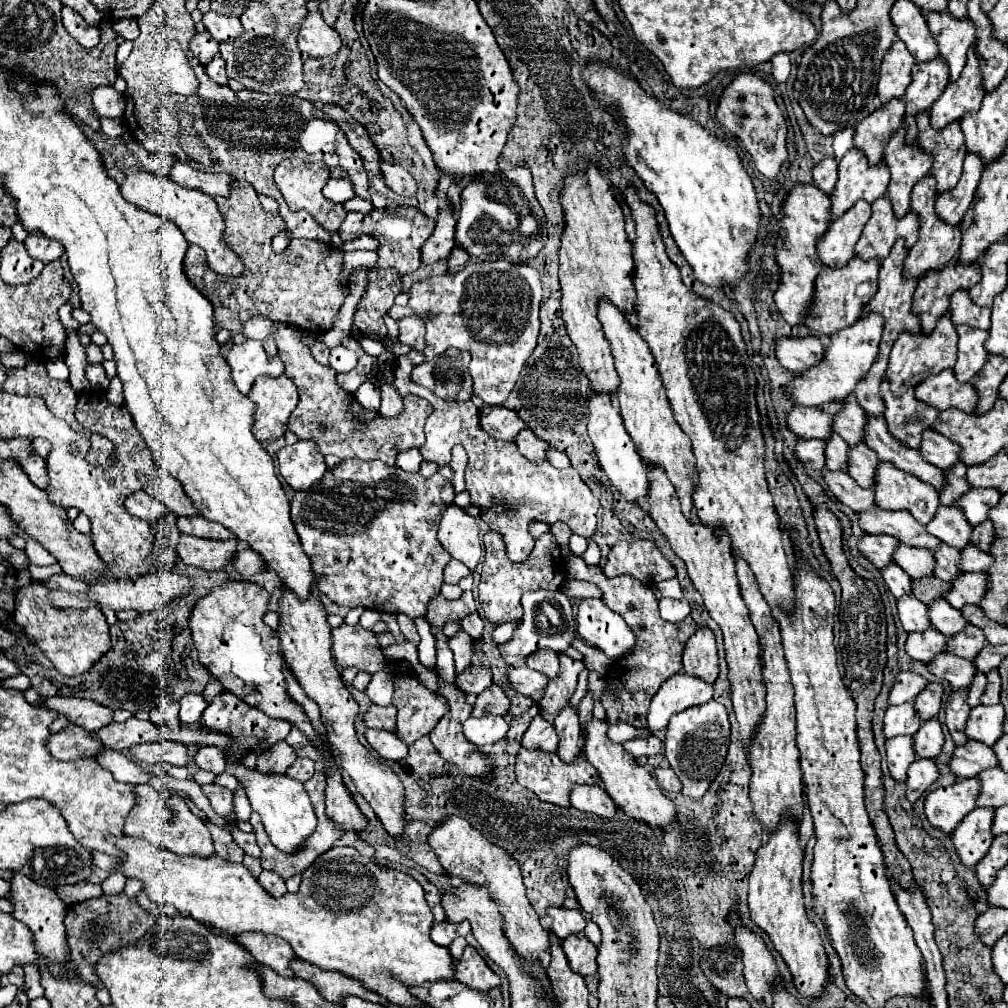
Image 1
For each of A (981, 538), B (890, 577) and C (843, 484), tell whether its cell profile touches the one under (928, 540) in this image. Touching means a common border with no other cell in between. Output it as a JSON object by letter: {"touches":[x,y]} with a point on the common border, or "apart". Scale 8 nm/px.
{"A":"apart","B":"apart","C":{"touches":[866,510]}}

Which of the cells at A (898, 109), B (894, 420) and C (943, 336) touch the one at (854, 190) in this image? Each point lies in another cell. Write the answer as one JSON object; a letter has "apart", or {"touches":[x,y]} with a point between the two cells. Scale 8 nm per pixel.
{"A":{"touches":[867,157]},"B":"apart","C":"apart"}

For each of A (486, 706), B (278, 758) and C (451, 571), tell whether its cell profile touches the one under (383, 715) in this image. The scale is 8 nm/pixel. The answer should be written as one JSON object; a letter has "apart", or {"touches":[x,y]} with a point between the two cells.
{"A":"apart","B":"apart","C":"apart"}

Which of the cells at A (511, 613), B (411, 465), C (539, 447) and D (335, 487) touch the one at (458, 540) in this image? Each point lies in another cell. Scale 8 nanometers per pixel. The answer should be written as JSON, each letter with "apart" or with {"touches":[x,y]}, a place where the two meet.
{"A":{"touches":[482,549]},"B":"apart","C":"apart","D":{"touches":[437,533]}}

